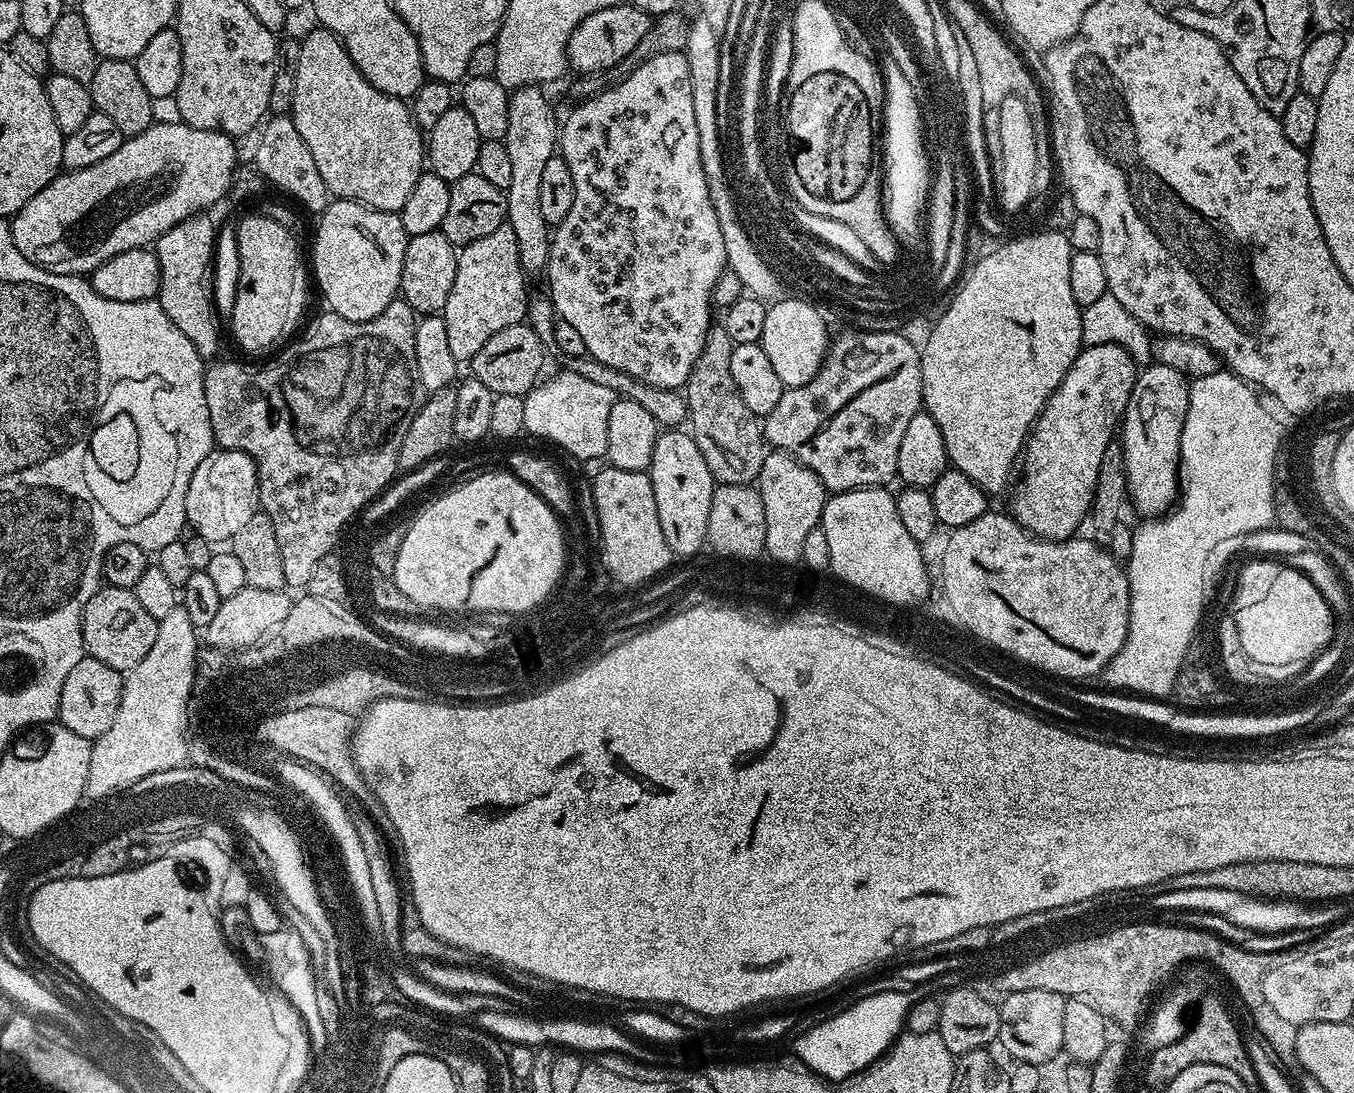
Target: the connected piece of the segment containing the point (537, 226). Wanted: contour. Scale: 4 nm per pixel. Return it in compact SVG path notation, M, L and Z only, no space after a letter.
M529 86L515 89L508 98L508 129L504 143L510 154L510 182L507 224L518 238L518 258L525 273L543 273L548 266L548 251L552 245L550 225L542 218L542 170L546 162L558 152L558 116L550 101L544 97L545 89Z

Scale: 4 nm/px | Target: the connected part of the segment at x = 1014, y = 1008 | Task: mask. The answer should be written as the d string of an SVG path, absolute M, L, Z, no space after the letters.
M1022 990L1021 992L1007 993L998 1004L1000 1010L999 1047L1004 1047L1013 1056L1013 1061L1036 1065L1040 1065L1047 1059L1060 1054L1064 1046L1064 1039L1062 1038L1064 1001L1065 997L1054 994L1050 990Z

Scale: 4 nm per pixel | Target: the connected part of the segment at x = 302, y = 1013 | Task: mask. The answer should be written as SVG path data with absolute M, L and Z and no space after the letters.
M281 926L273 933L266 933L259 937L260 948L264 951L264 964L268 967L268 976L272 979L271 987L282 993L294 1006L294 1010L300 1016L301 1022L308 1035L308 1047L313 1053L329 1051L325 1027L321 1021L319 1008L317 1007L317 993L320 984L318 983L318 970L312 965L310 950L298 930Z

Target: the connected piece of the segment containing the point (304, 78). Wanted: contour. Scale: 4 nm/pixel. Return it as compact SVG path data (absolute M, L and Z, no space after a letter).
M319 26L313 28L313 32L302 36L300 53L296 59L296 85L290 109L294 126L298 130L298 134L302 134L302 142L306 142L306 146L310 146L310 154L314 158L314 163L318 165L318 174L322 174L322 182L326 182L328 191L333 197L342 200L356 200L360 204L367 204L369 208L377 208L383 212L399 212L402 206L406 206L406 198L410 198L410 190L414 190L414 182L418 182L421 172L426 168L426 140L413 117L412 109L398 97L387 96L382 94L382 90L370 86L370 82L366 82L366 78L360 73L358 66L354 66L350 54L346 54L342 42L333 32Z

